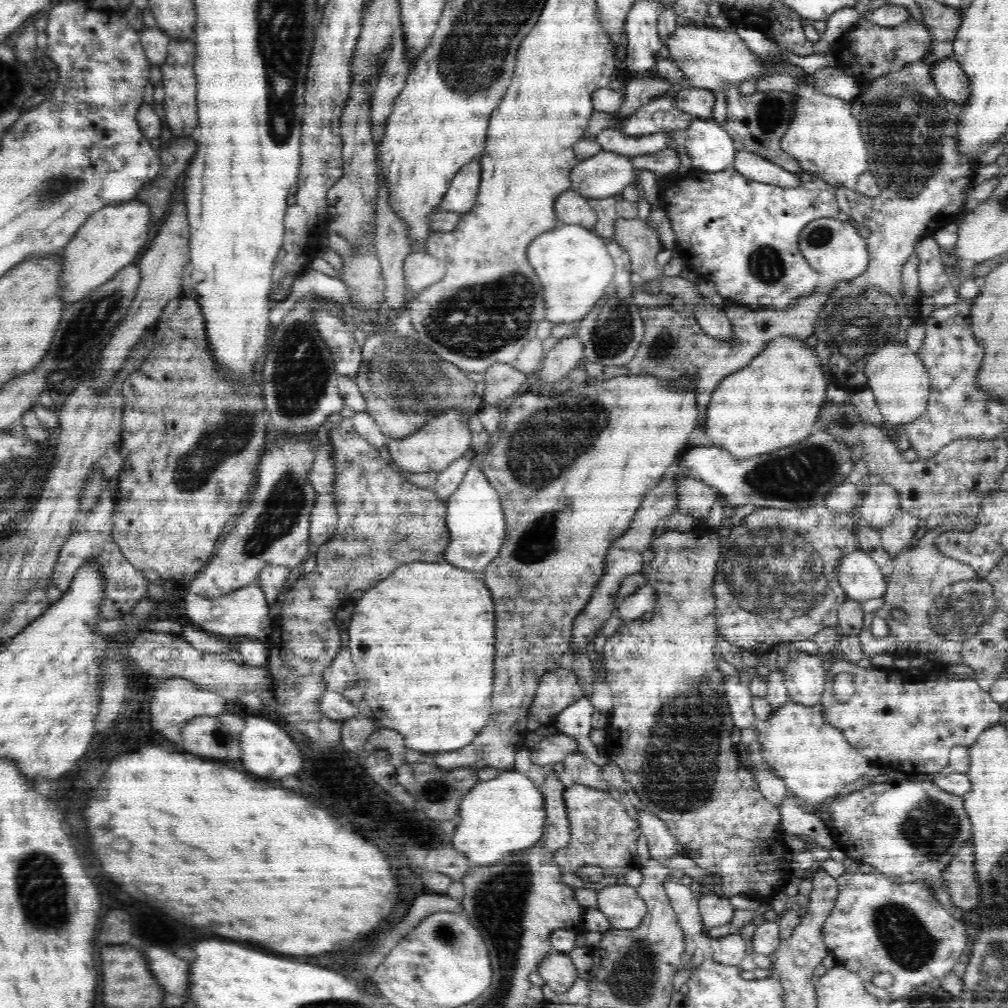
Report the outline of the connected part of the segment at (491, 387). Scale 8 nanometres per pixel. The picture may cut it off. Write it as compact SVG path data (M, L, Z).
M511 362L494 363L485 370L485 391L482 402L503 408L507 401L524 390L529 375L520 372Z

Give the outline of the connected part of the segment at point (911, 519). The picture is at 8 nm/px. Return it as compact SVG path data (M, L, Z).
M902 509L881 531L881 548L894 560L908 544L920 536L920 519Z

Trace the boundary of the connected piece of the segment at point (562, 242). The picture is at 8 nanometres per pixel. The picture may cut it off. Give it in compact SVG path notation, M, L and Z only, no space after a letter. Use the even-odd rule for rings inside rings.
M561 223L553 229L539 234L528 247L527 259L536 270L542 286L544 286L544 302L546 302L546 320L552 324L578 323L596 306L596 301L604 294L606 287L615 275L615 264L606 246L606 239L591 229L577 224Z

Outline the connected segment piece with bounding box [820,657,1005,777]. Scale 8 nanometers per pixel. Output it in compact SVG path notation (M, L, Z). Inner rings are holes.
M832 657L827 665L826 686L820 700L824 719L828 725L842 730L846 741L862 751L873 769L878 772L885 769L902 770L911 777L921 777L941 770L949 762L950 749L956 745L969 747L979 739L986 728L1001 724L1000 718L1005 713L1001 704L994 702L989 691L982 690L973 676L956 677L942 675L938 680L929 679L924 684L906 684L900 674L886 674L882 670L872 670L872 666L863 668L840 658ZM840 672L852 675L855 691L847 702L839 702L832 692L834 678Z

